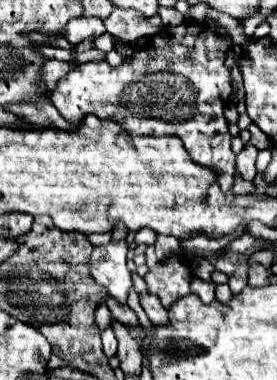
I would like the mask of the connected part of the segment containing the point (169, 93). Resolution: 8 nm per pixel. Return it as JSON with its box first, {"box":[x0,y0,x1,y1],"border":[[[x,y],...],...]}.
{"box":[51,23,235,193],"border":[[[183,23],[171,29],[171,35],[165,33],[153,37],[151,43],[143,51],[137,51],[129,63],[111,67],[107,61],[87,61],[75,67],[57,83],[57,89],[51,93],[51,101],[57,105],[59,113],[75,125],[87,113],[93,113],[101,119],[115,119],[119,123],[125,123],[125,119],[135,115],[135,135],[175,135],[183,139],[183,145],[187,147],[191,159],[195,159],[195,163],[211,167],[219,175],[219,187],[225,193],[233,187],[235,175],[235,153],[231,151],[231,135],[223,117],[223,107],[233,93],[231,69],[225,67],[225,55],[231,51],[231,47],[231,37],[221,37],[217,31],[211,31],[201,23]]]}

